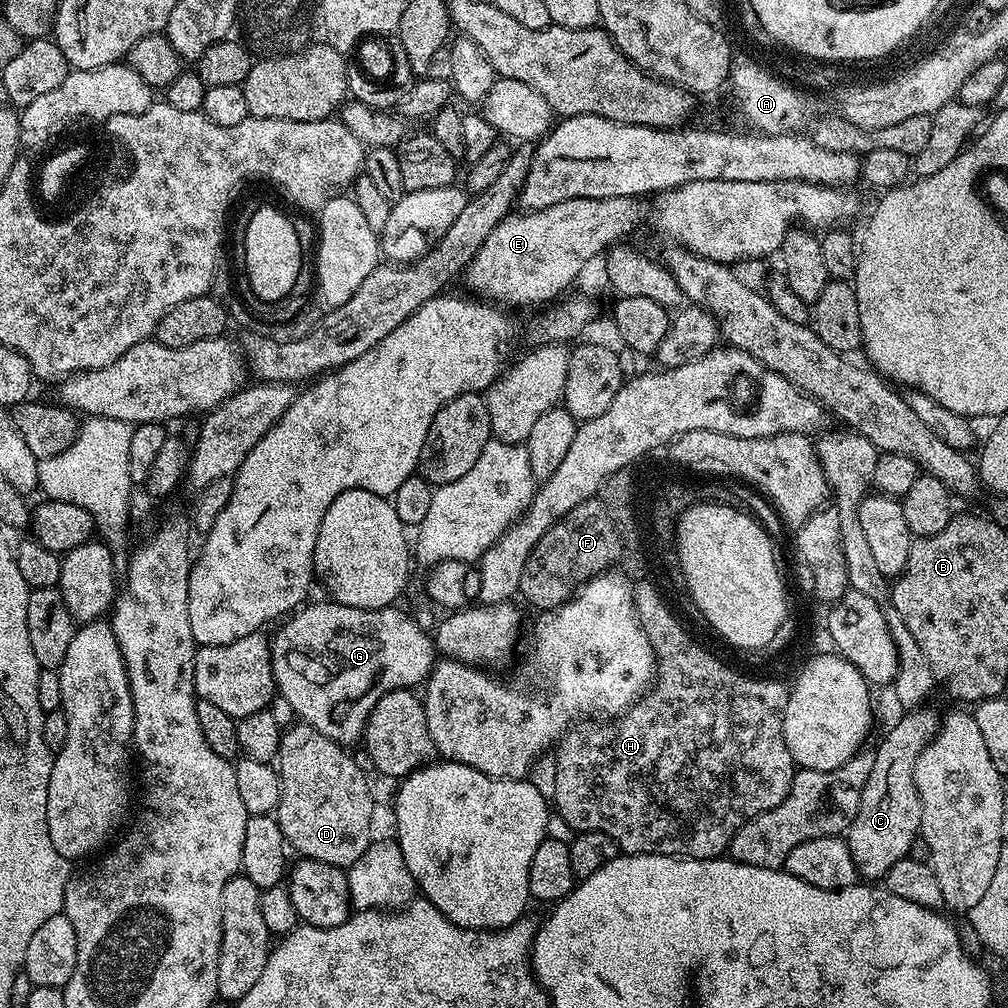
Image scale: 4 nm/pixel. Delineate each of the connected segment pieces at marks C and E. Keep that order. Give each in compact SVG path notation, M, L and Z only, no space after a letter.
M926 707L905 711L905 716L874 748L874 766L870 770L870 778L866 778L858 814L854 814L854 822L846 833L850 858L854 858L857 873L865 881L876 882L884 877L894 862L909 855L911 844L921 835L922 806L915 788L915 763L941 724L941 717Z
M638 196L574 198L537 212L524 210L519 214L521 216L510 214L490 230L490 238L482 242L482 250L474 254L462 276L477 297L500 306L547 305L567 293L567 288L596 255L599 257L617 242L628 238L624 236L639 226L640 219L646 216L646 204Z

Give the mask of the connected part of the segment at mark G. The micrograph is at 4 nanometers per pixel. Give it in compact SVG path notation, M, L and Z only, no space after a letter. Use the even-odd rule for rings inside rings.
M335 602L327 603L309 603L291 613L279 625L281 628L277 630L276 637L271 637L276 690L293 707L295 715L303 723L314 726L318 734L326 734L326 738L341 746L359 745L370 718L370 710L378 706L378 698L399 688L415 689L423 685L432 673L438 653L428 637L431 635L419 628L409 613L407 616L406 613L399 612L399 607L362 610Z

